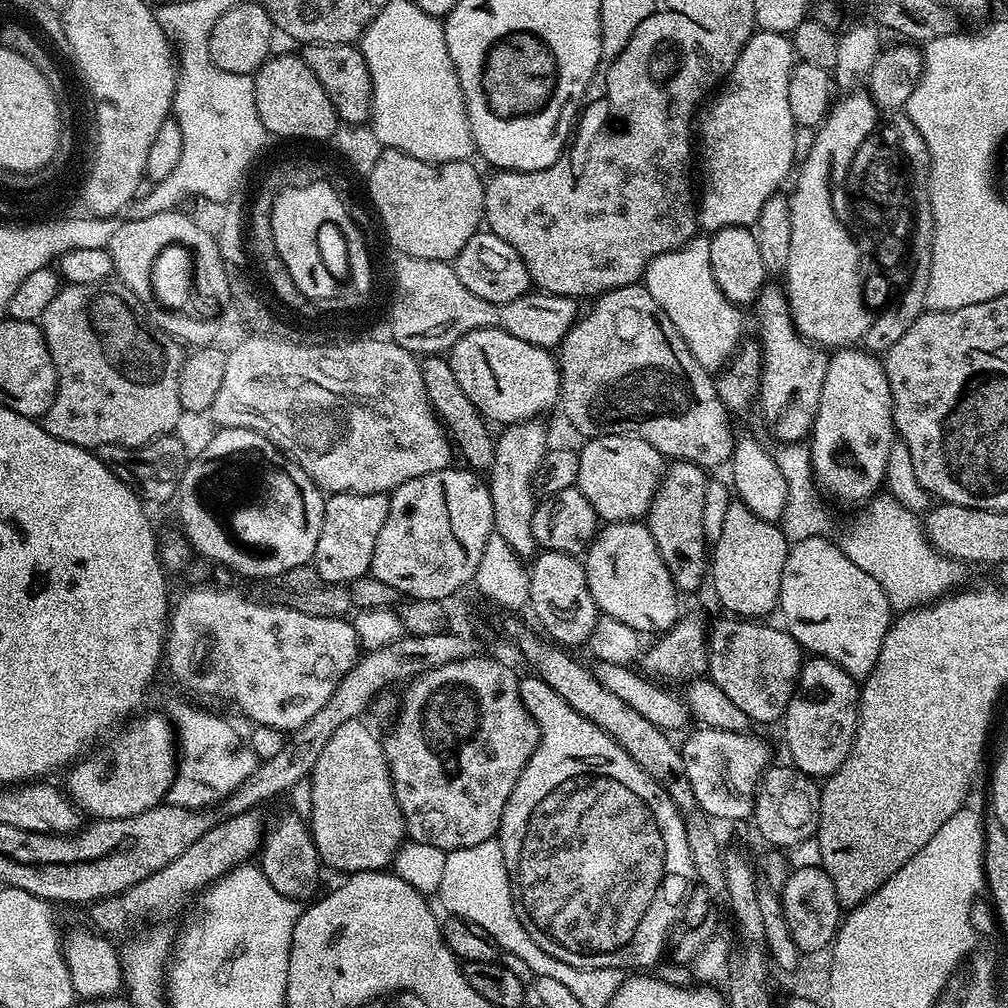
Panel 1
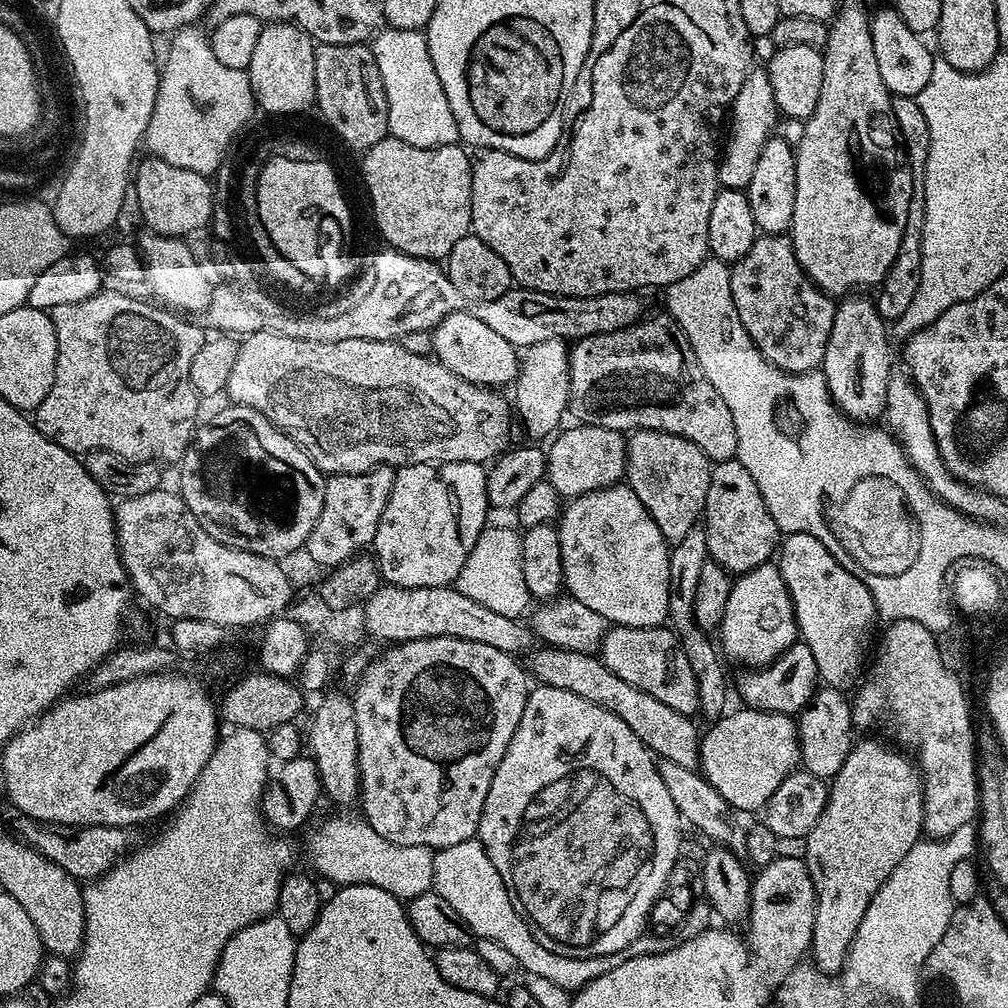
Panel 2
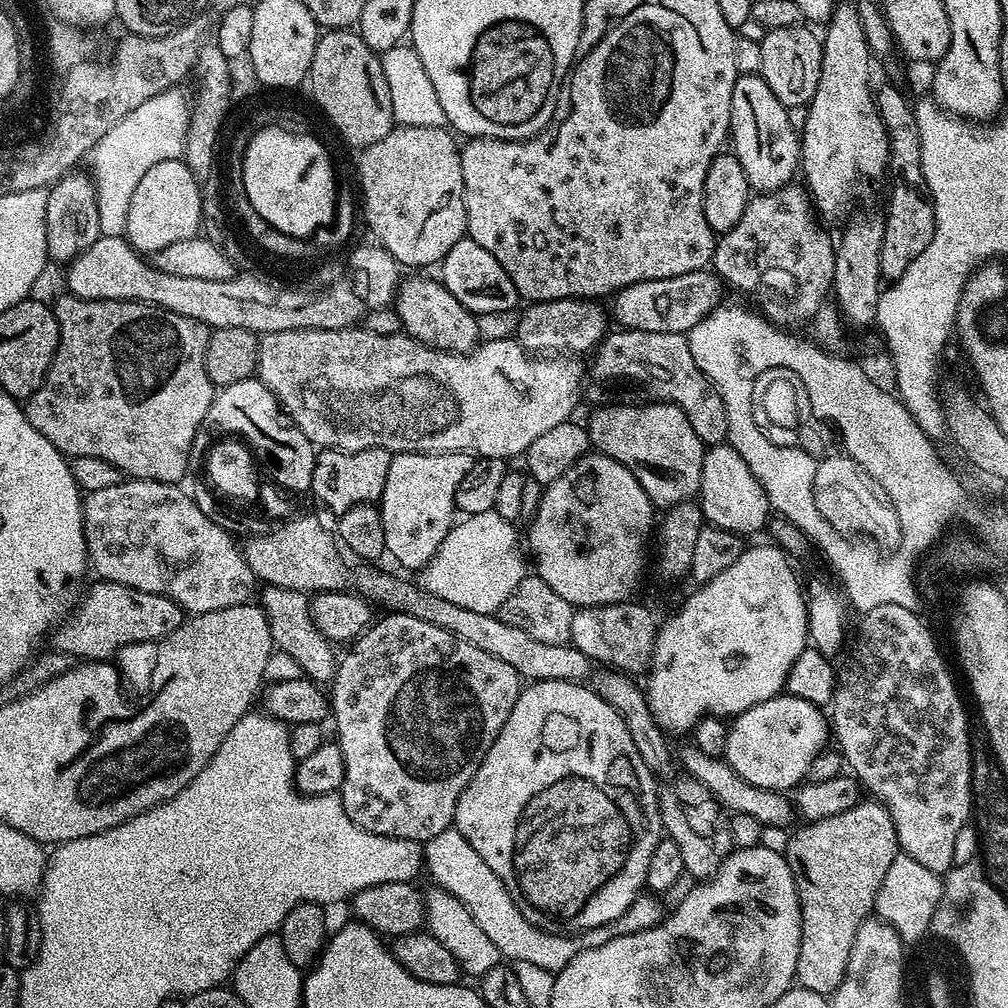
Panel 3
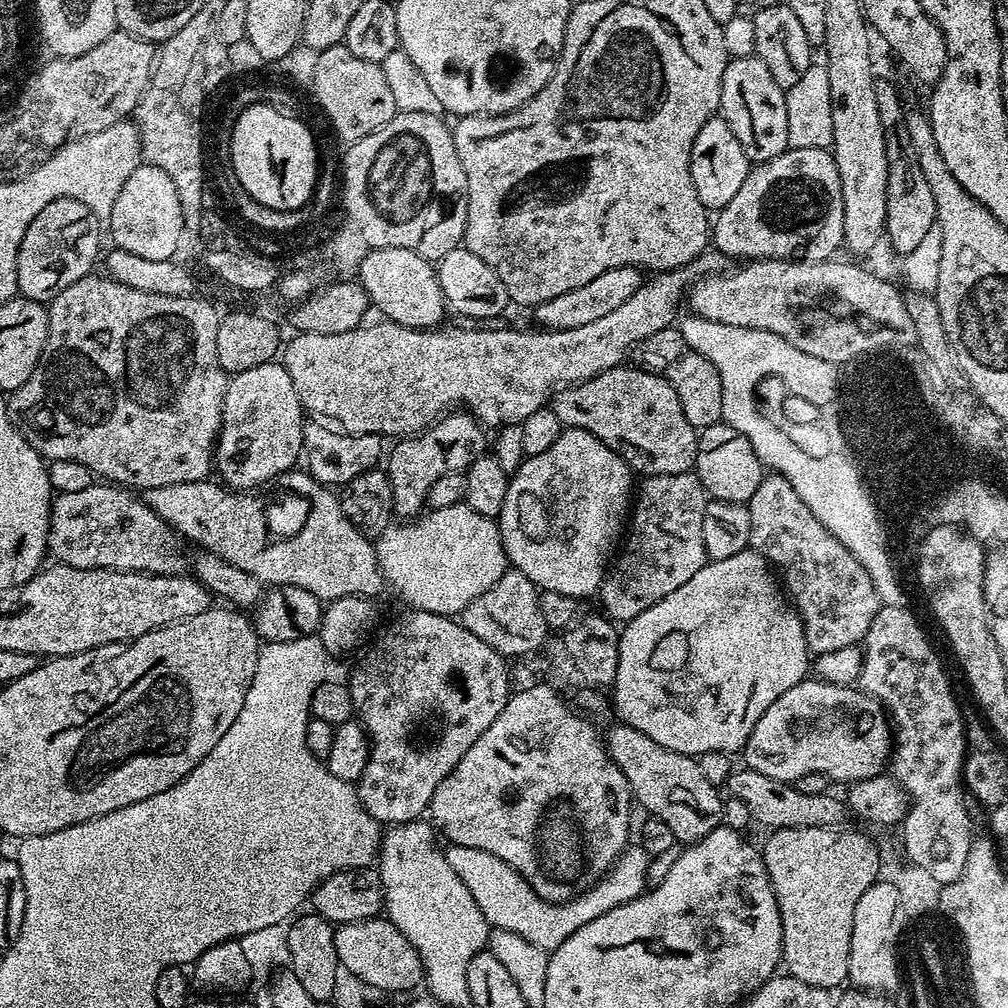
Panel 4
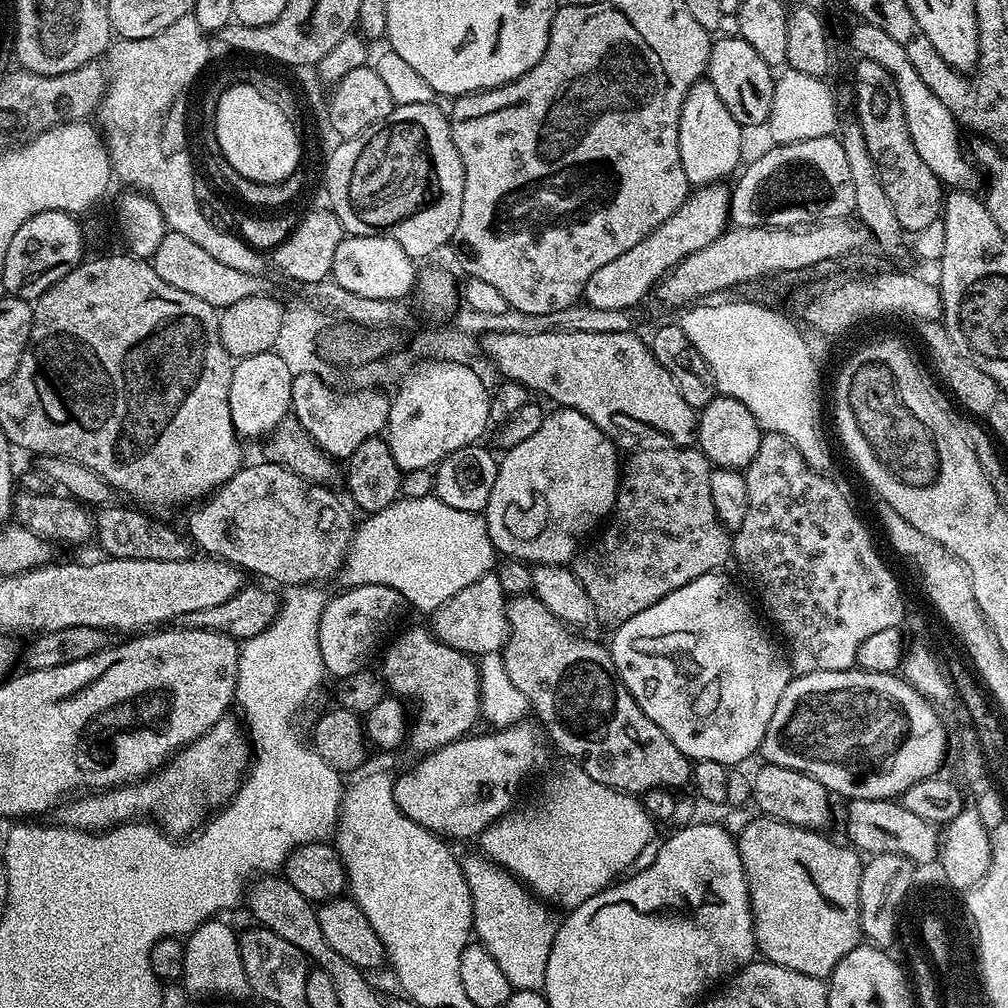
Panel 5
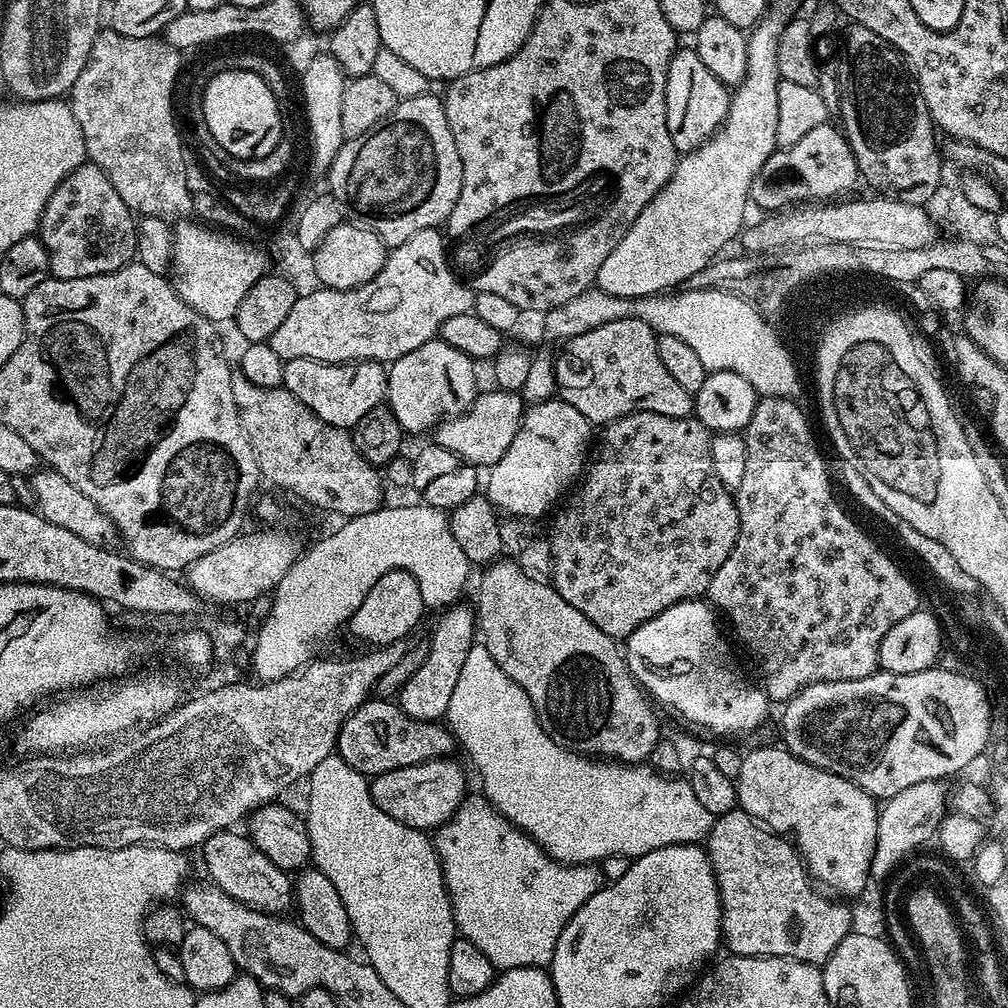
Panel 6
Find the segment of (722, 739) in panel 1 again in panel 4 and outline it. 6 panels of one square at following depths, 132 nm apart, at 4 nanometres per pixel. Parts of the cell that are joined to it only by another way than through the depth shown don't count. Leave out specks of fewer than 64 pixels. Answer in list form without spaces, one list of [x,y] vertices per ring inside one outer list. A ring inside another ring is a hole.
[[[806,678],[798,686],[790,686],[754,726],[750,738],[742,749],[743,763],[766,774],[766,778],[795,782],[798,778],[817,772],[836,780],[841,786],[847,786],[881,775],[889,767],[890,757],[894,751],[894,732],[890,727],[890,717],[883,704],[875,696],[859,687],[847,684],[838,686],[825,680]]]

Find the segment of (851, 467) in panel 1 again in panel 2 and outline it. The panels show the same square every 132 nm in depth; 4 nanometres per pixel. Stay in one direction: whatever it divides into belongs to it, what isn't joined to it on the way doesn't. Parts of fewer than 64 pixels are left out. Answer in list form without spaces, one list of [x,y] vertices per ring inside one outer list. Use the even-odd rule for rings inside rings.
[[[849,294],[837,303],[822,371],[833,402],[849,420],[876,422],[884,415],[888,379],[894,375],[888,332],[890,336],[889,325],[864,294]]]

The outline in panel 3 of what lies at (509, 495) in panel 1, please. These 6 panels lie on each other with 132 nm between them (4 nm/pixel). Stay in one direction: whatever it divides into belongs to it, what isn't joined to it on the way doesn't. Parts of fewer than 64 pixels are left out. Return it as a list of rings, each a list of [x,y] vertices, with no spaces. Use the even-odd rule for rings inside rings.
[[[599,299],[538,300],[527,305],[528,309],[516,324],[514,338],[533,354],[580,354],[591,353],[604,339],[610,328],[610,316]]]

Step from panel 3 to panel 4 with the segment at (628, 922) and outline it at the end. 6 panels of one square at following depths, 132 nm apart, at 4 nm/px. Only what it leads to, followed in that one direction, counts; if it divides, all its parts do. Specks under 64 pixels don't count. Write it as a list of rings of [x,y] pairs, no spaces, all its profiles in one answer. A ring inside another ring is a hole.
[[[452,846],[447,849],[446,855],[458,878],[465,883],[466,890],[470,890],[474,902],[478,902],[478,910],[482,910],[489,926],[510,930],[512,934],[518,934],[526,938],[526,942],[534,942],[534,946],[545,950],[562,946],[562,942],[566,942],[574,930],[582,930],[586,922],[594,922],[594,918],[602,918],[602,914],[614,910],[614,906],[622,906],[641,896],[646,890],[644,879],[648,876],[650,863],[650,857],[643,847],[629,846],[608,874],[596,881],[588,891],[567,900],[565,904],[551,904],[528,885],[526,878],[522,878],[514,866],[486,850]]]

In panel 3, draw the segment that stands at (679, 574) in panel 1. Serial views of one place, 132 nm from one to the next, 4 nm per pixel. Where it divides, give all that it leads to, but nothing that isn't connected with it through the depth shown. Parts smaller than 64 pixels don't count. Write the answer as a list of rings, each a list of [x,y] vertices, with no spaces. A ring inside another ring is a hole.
[[[617,402],[593,407],[591,411],[592,417],[586,420],[589,445],[599,455],[614,458],[629,468],[657,509],[689,503],[699,493],[706,446],[678,406]]]

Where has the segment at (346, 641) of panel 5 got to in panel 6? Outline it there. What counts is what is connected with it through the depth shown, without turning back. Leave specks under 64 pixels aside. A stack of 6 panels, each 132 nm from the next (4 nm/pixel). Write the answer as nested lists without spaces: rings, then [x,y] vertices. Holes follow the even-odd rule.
[[[390,570],[382,574],[374,586],[370,586],[370,594],[362,598],[362,606],[358,606],[358,610],[348,619],[346,628],[367,646],[393,644],[395,640],[411,637],[411,632],[419,626],[424,612],[426,605],[414,574],[406,570]]]

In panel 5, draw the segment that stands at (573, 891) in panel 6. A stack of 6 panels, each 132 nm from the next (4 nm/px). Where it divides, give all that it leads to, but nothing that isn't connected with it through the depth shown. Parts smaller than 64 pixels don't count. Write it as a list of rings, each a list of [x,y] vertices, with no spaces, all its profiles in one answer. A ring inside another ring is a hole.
[[[487,856],[463,857],[464,877],[470,886],[472,899],[472,931],[475,939],[498,962],[502,974],[510,978],[513,990],[539,992],[546,982],[546,962],[556,937],[557,917],[552,917],[549,905],[531,895],[519,880],[503,868],[497,868]]]

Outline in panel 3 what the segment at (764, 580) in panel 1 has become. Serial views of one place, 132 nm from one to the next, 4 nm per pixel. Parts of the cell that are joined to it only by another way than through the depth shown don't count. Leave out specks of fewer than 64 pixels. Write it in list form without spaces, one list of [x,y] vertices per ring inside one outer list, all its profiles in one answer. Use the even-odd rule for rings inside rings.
[[[727,442],[711,445],[704,453],[698,503],[707,523],[745,538],[751,537],[751,532],[758,531],[764,523],[765,527],[770,520],[766,490],[762,490],[758,478],[750,474],[750,466],[746,466],[742,454]]]

